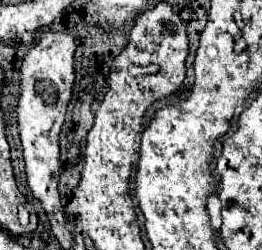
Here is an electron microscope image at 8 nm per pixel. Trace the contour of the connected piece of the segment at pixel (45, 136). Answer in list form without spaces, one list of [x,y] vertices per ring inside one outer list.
[[[47,31],[41,35],[39,43],[29,49],[29,53],[23,59],[21,67],[21,97],[17,105],[17,121],[19,121],[19,135],[23,143],[23,155],[25,155],[25,175],[27,185],[47,211],[47,217],[51,221],[51,227],[55,221],[61,221],[63,207],[59,199],[59,173],[61,173],[61,161],[59,161],[59,135],[61,127],[65,123],[67,105],[73,95],[75,85],[75,39],[69,33],[53,33]]]

